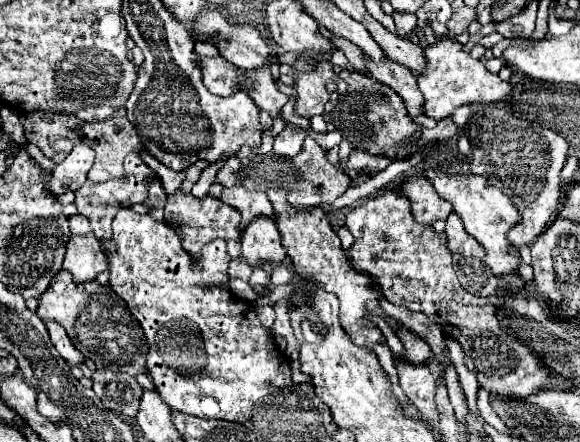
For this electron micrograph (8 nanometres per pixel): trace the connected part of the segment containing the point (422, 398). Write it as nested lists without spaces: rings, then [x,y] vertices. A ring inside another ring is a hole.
[[[436,359],[424,365],[398,363],[398,377],[402,391],[418,407],[420,415],[430,425],[436,425],[438,421],[438,413],[434,407],[434,387],[436,387],[436,377],[440,375],[444,375],[444,367]]]

